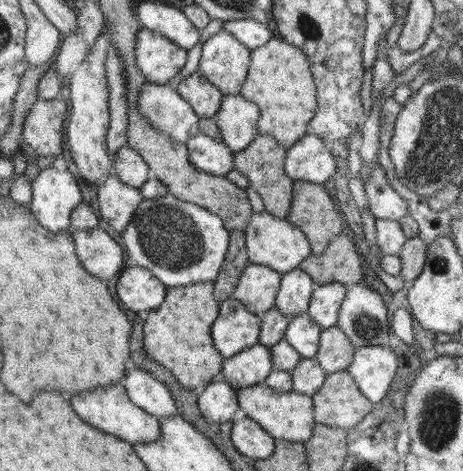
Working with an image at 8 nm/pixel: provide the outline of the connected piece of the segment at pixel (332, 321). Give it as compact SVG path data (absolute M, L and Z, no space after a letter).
M340 282L317 285L313 289L307 313L322 330L336 326L346 290L347 286Z

